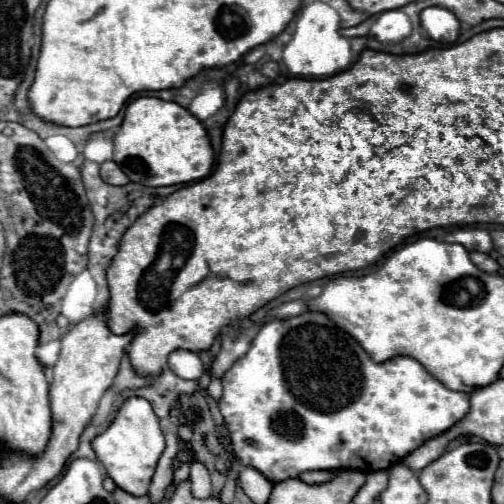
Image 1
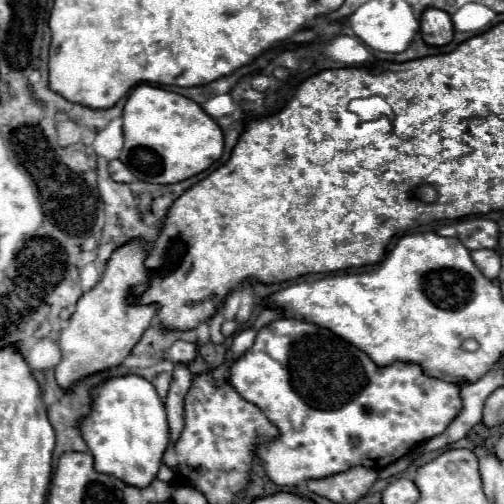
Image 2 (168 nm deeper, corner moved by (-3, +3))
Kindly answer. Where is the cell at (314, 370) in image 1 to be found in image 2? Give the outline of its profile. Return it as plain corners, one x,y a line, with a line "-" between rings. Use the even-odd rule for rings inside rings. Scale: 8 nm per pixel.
279,318
263,326
251,350
231,366
229,384
241,398
259,406
281,432
271,444
261,444
257,450
267,476
277,486
297,486
305,480
327,478
353,466
381,470
407,456
425,440
441,434
461,410
457,384
429,378
417,364
395,362
379,368
365,352
337,338
333,332
295,318

